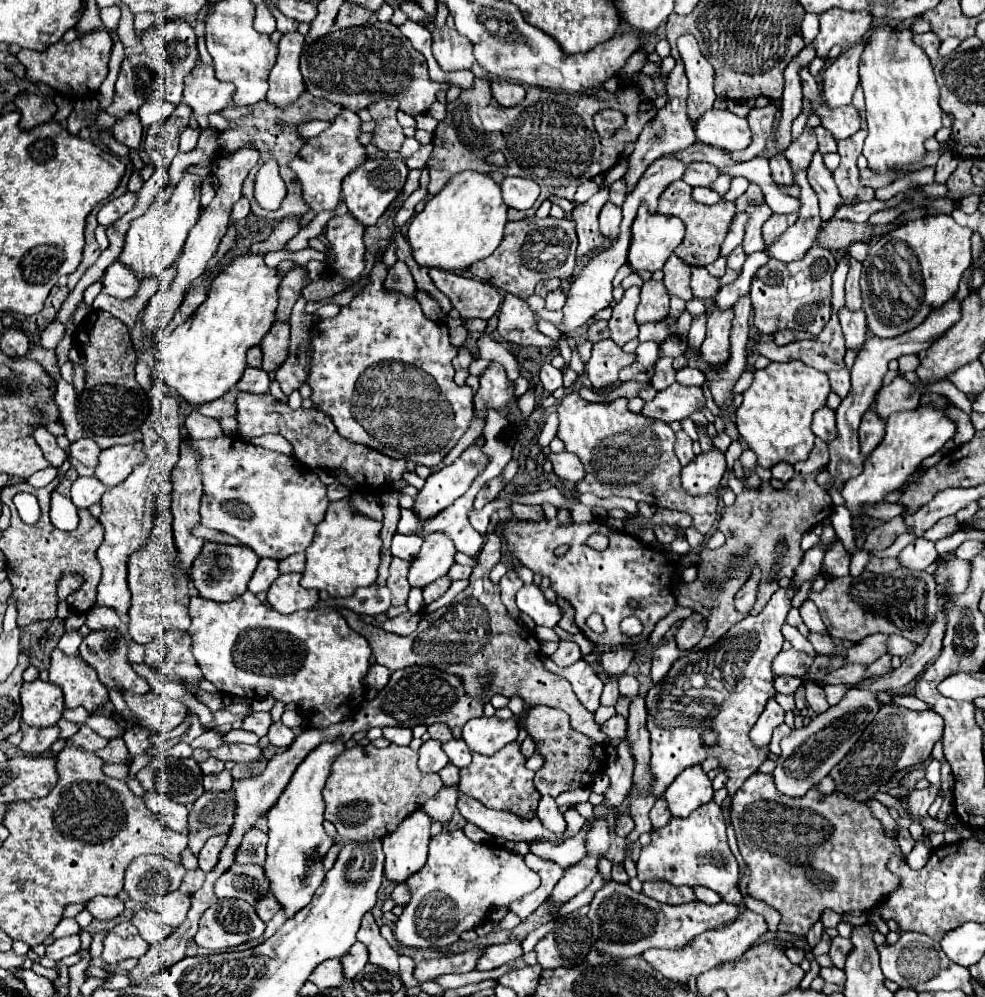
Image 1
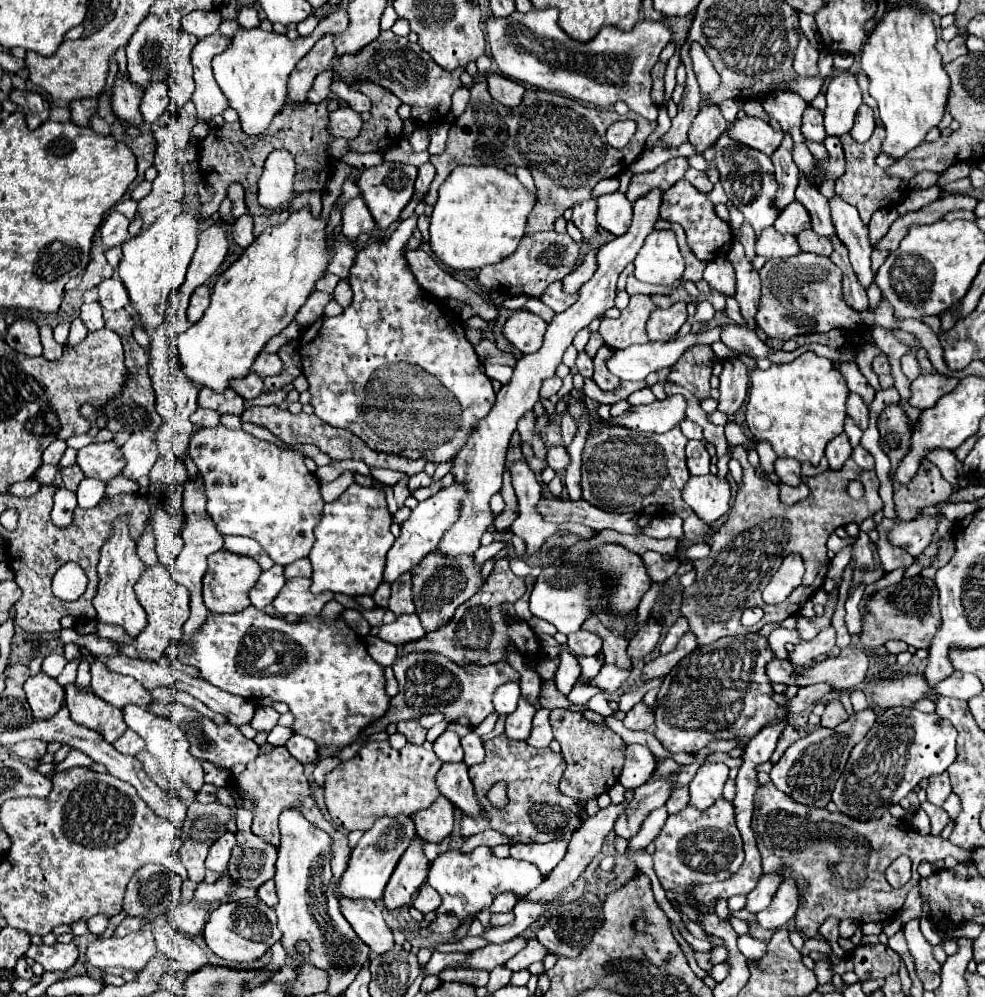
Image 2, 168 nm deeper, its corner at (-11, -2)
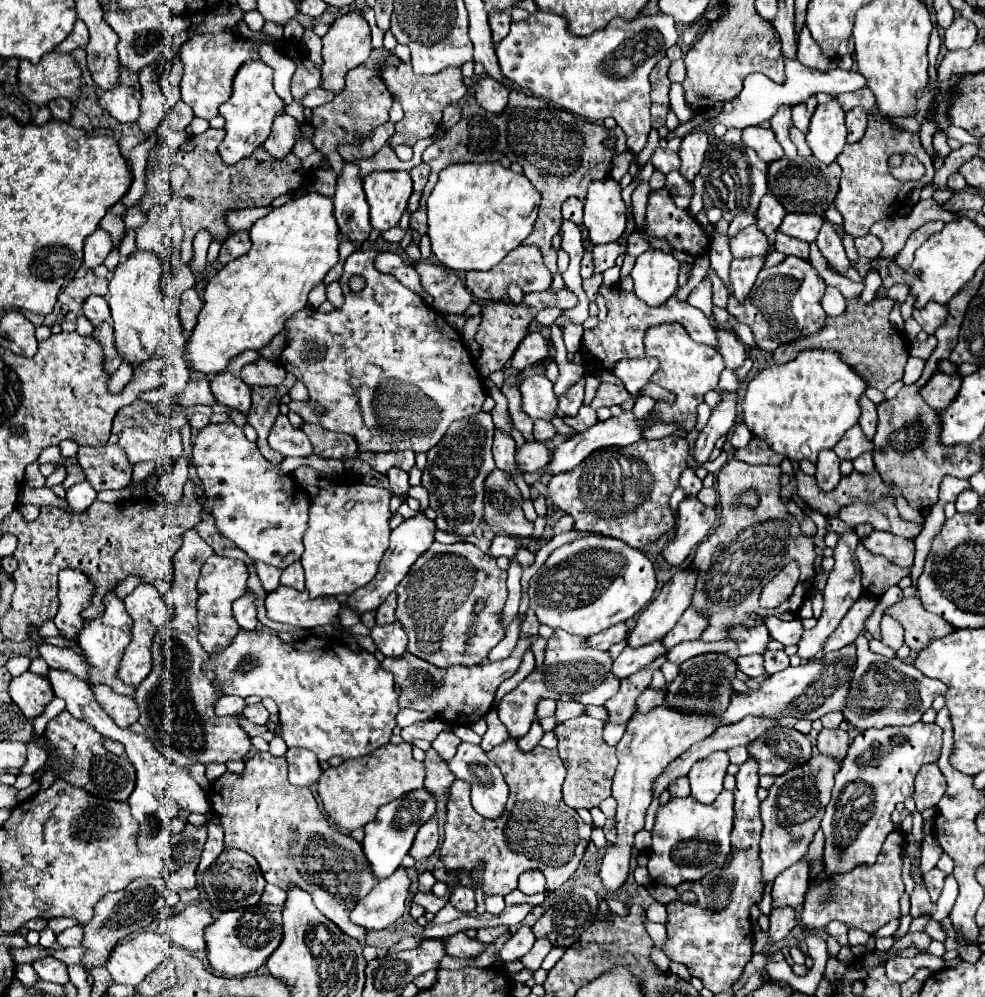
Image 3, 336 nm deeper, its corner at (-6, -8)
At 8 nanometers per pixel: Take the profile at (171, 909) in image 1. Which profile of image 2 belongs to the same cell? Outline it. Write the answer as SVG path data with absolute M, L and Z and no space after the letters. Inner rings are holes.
M181 902L173 906L165 916L177 926L179 932L187 936L197 936L203 932L203 926L207 922L207 908L197 902Z

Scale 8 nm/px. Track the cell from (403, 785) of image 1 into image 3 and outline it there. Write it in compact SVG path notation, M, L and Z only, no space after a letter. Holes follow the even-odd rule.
M402 742L398 746L386 744L376 748L372 754L366 754L364 758L346 760L336 768L328 768L318 778L318 796L324 804L328 818L340 830L354 832L372 822L380 806L398 800L412 790L424 788L424 778L426 778L424 762L414 760L412 744L408 742Z

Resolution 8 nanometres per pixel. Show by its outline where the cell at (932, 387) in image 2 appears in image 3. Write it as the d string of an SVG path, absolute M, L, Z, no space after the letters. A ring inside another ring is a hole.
M934 372L932 378L920 388L920 396L928 406L932 406L932 410L940 412L944 410L944 406L948 406L948 402L952 402L954 394L960 390L960 382L962 376L946 376Z

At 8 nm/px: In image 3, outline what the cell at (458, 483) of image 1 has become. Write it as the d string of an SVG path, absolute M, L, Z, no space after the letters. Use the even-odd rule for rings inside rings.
M418 512L416 516L404 520L398 528L394 528L392 534L390 534L390 548L386 550L386 554L384 554L384 558L382 558L382 562L378 566L376 578L372 582L368 582L368 586L362 586L360 590L356 590L356 594L350 594L348 604L358 614L362 614L364 610L378 608L384 602L384 598L400 584L400 580L404 578L404 574L408 574L408 570L416 562L416 558L420 554L424 554L432 546L434 534L436 534L436 522L430 520L430 518L426 518L426 514L422 514L422 512Z

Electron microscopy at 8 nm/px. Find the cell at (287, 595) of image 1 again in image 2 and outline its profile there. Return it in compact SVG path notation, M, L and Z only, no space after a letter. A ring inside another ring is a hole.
M293 578L287 580L277 598L273 600L273 606L277 612L285 614L297 614L297 616L319 616L323 606L333 600L333 592L323 594L311 594L309 590L311 580L309 578Z

